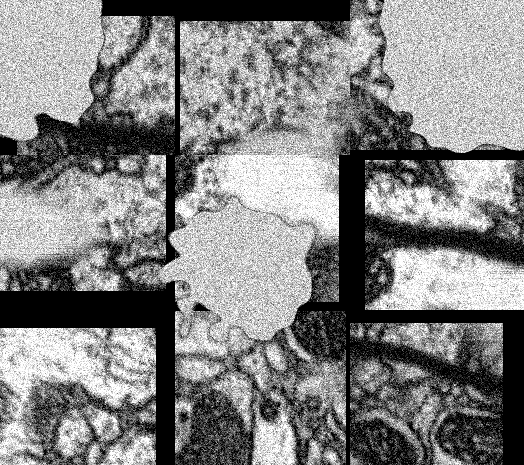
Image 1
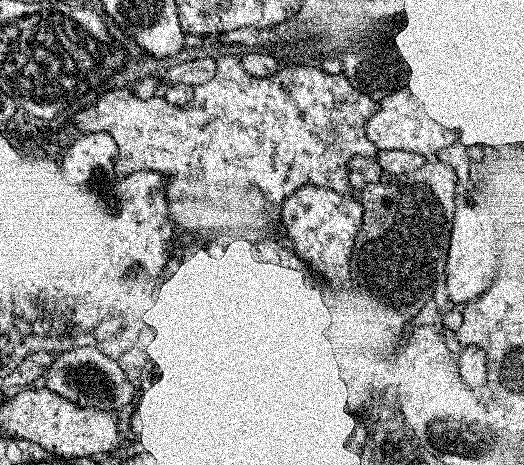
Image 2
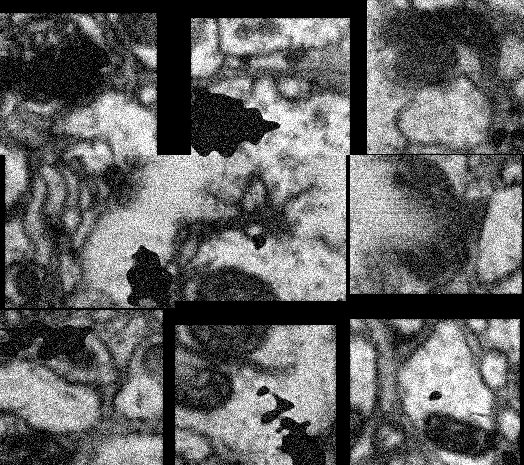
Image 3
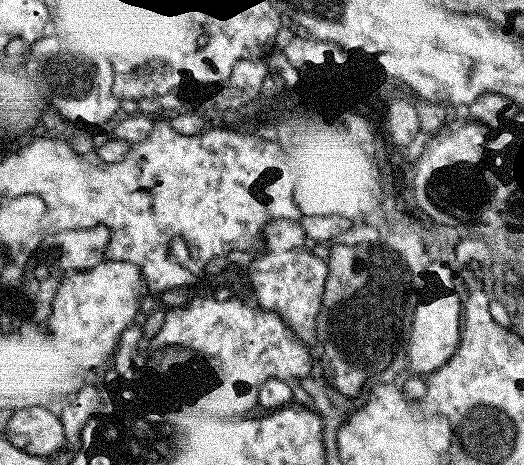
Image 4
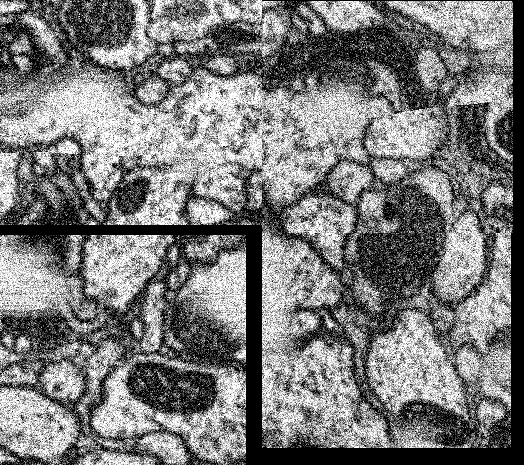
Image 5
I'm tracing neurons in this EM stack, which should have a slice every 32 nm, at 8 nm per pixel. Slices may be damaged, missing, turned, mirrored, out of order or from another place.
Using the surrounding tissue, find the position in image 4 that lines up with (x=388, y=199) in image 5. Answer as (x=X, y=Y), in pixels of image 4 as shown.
(x=357, y=253)

